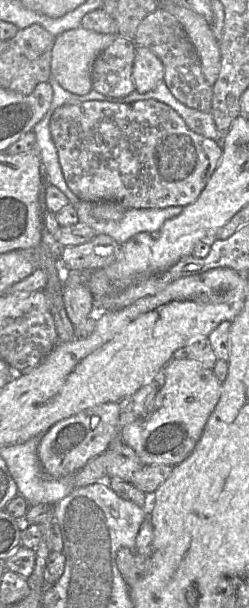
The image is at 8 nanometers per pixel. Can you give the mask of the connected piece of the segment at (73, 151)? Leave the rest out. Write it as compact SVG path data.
M154 99L130 103L91 100L63 104L53 112L49 127L70 190L82 201L113 201L126 209L184 208L193 203L206 186L222 155L220 141L191 131L171 107Z

